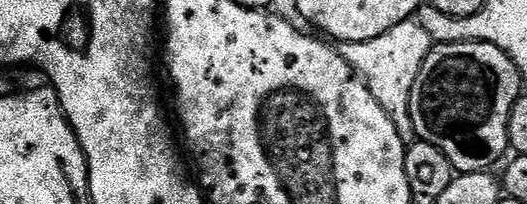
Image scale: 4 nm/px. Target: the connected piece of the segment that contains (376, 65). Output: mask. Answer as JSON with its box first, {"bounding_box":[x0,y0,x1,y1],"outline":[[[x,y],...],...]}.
{"bounding_box":[340,19,431,143],"outline":[[[411,19],[392,27],[392,31],[384,31],[384,35],[376,39],[351,45],[343,44],[340,49],[342,58],[370,88],[372,95],[384,107],[384,111],[388,111],[392,123],[396,123],[396,131],[400,131],[400,139],[407,143],[415,140],[414,124],[410,114],[412,87],[431,48],[428,31],[424,31],[424,27],[418,24],[417,20]]]}

